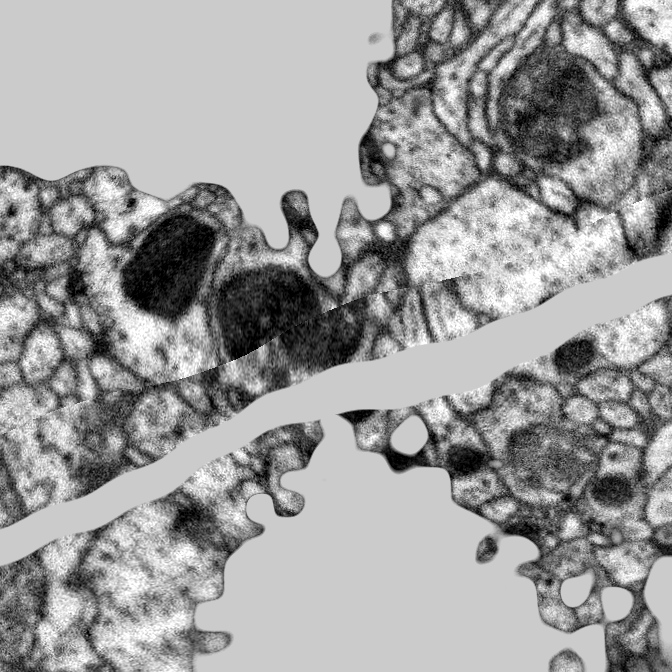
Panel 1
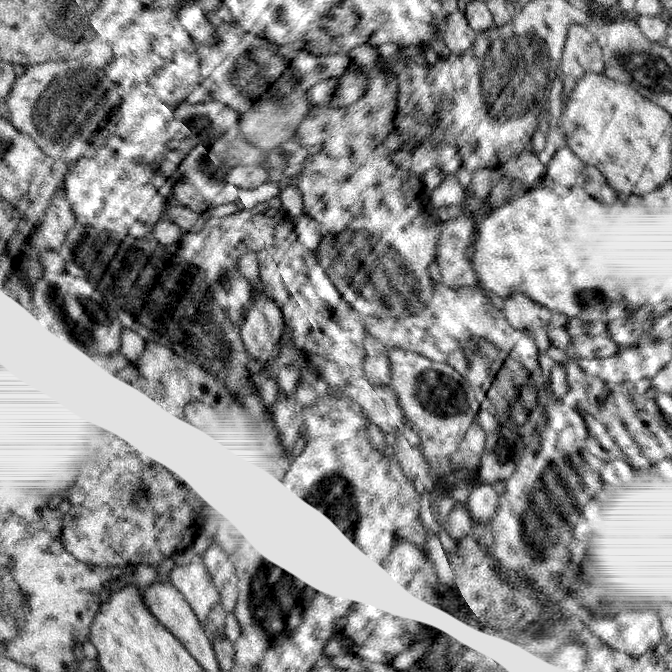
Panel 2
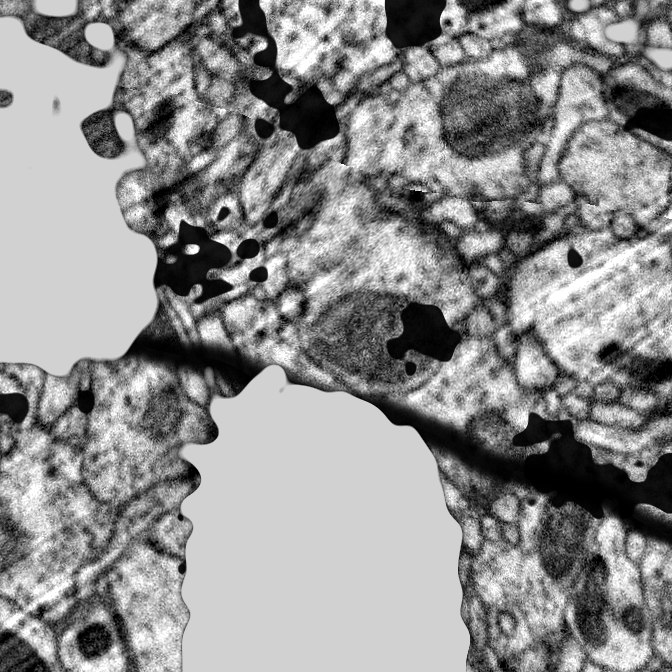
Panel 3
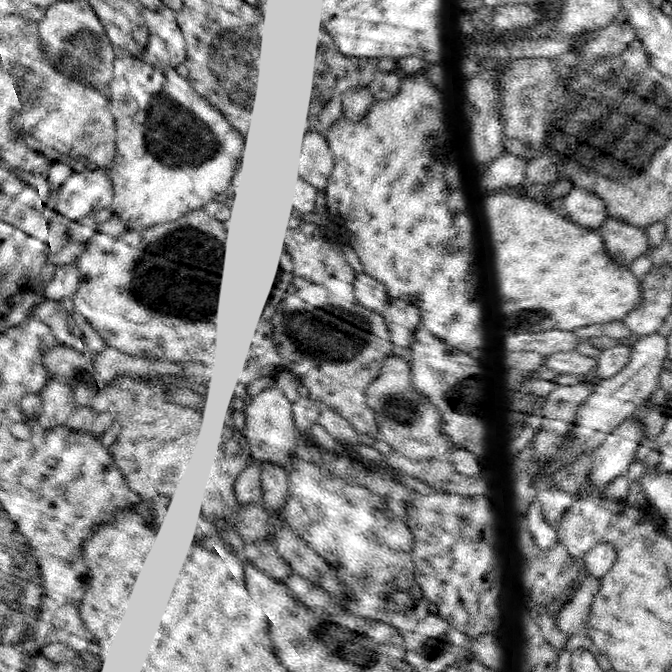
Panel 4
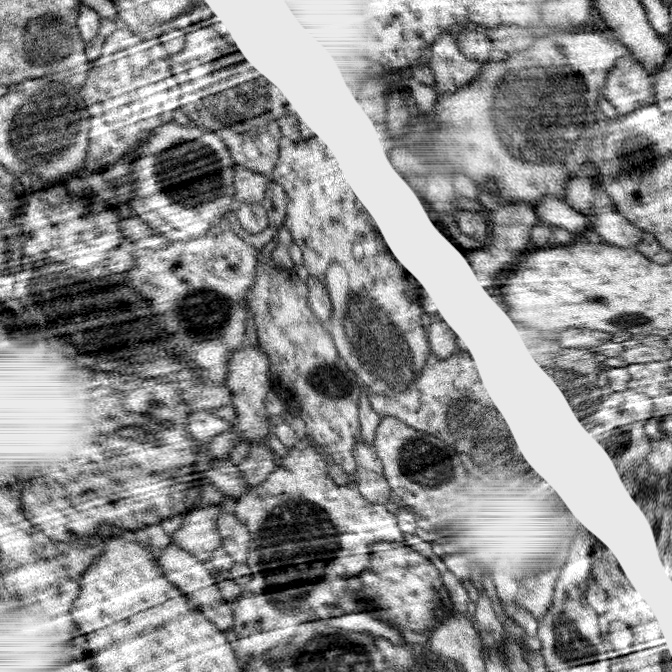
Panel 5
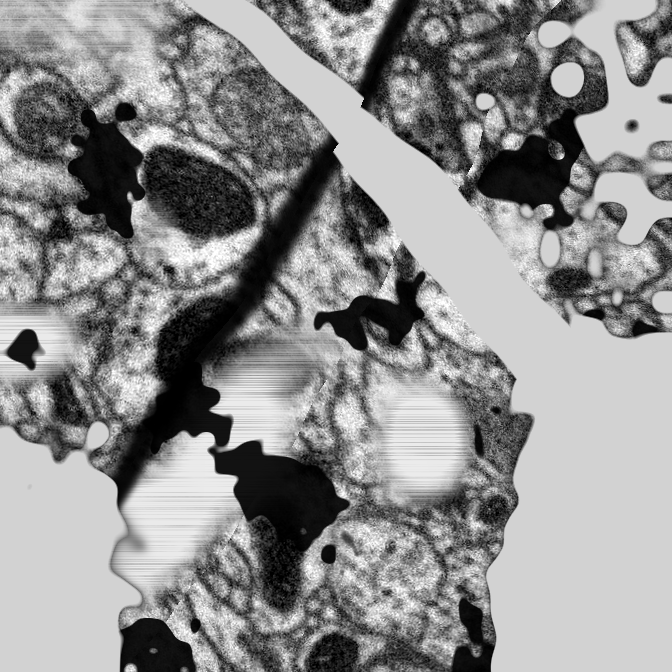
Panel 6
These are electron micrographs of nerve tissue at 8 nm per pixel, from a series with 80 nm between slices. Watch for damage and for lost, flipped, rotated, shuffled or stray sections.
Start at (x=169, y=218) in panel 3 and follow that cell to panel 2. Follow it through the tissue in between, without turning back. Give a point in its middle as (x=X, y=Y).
(x=249, y=177)

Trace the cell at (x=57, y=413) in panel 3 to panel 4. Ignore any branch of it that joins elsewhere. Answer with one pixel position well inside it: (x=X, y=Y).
(x=58, y=398)

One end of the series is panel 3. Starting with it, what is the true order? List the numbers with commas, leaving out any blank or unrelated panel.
3, 2, 5, 6, 4, 1

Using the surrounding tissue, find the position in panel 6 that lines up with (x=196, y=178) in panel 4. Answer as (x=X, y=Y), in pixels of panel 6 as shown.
(x=231, y=242)

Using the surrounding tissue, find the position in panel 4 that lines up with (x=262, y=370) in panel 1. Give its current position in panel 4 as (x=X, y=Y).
(x=266, y=368)

